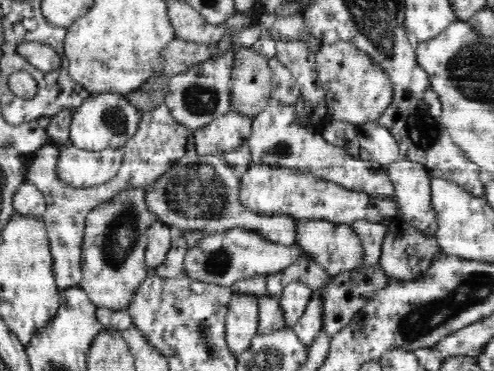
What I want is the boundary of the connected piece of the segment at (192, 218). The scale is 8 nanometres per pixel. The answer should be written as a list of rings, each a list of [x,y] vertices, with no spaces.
[[[220,161],[218,169],[212,164],[191,164],[172,167],[152,182],[145,193],[145,204],[158,220],[166,225],[176,226],[183,231],[200,231],[206,235],[222,233],[235,227],[256,231],[272,243],[279,245],[294,245],[295,219],[291,214],[254,213],[241,204],[239,197],[241,189],[240,170],[224,165]]]

